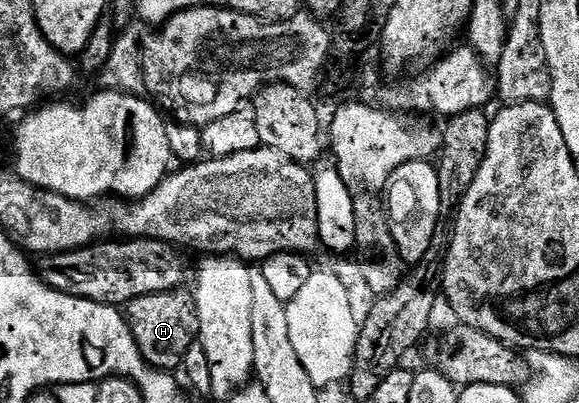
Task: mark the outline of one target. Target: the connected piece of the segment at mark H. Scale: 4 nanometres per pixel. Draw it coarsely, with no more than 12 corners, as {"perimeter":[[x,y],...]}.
{"perimeter":[[193,291],[144,294],[124,315],[143,360],[181,369],[198,342]]}

